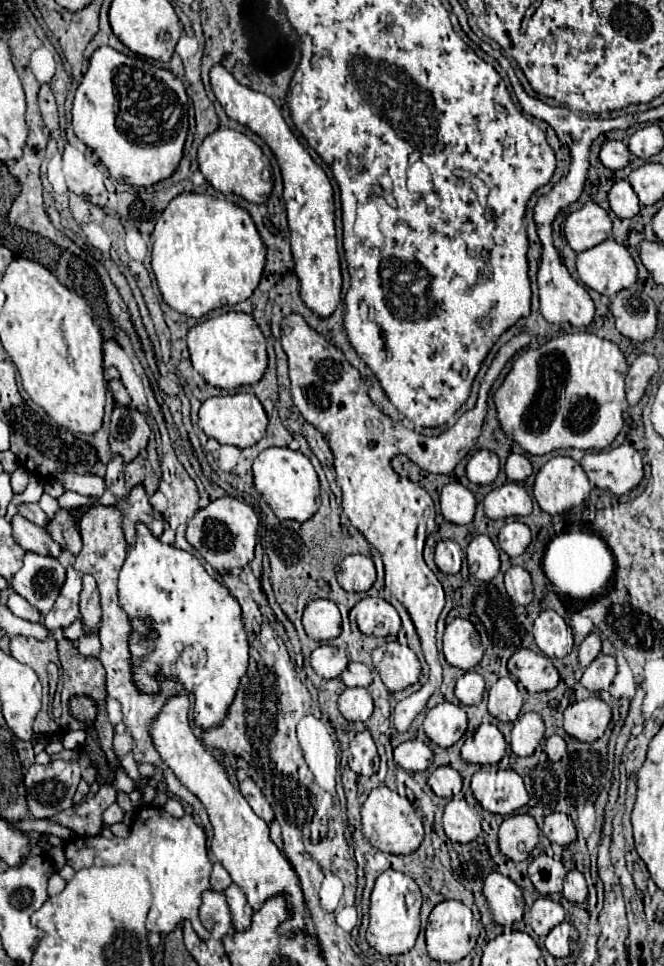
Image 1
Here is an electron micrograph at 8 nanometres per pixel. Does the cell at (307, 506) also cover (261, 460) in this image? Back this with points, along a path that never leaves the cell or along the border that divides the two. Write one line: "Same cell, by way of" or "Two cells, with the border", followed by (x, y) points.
Same cell, by way of (278, 477)

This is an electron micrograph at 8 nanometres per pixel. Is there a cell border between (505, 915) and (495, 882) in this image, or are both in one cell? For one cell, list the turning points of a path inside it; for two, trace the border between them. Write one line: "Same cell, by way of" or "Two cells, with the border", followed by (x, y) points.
Same cell, by way of (497, 899)

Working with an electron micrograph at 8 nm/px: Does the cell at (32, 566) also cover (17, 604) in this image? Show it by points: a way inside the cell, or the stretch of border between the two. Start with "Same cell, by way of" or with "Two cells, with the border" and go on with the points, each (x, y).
Two cells, with the border (14, 593), (23, 596), (29, 604), (37, 608), (43, 618)

